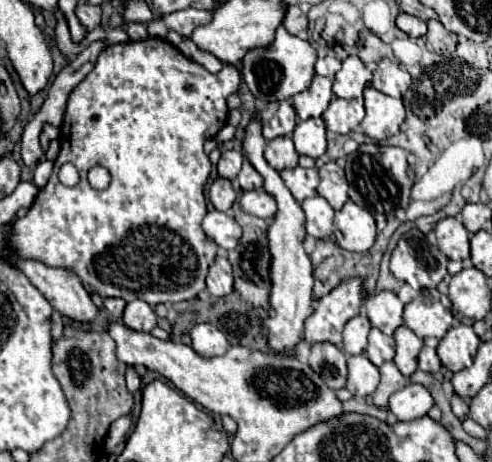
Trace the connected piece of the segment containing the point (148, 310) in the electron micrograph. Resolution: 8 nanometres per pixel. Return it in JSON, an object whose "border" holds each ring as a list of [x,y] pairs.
{"border":[[[134,299],[126,305],[124,309],[124,315],[122,315],[122,321],[130,327],[130,329],[136,329],[136,331],[152,331],[156,327],[156,313],[152,311],[152,307],[142,301],[142,299]]]}

